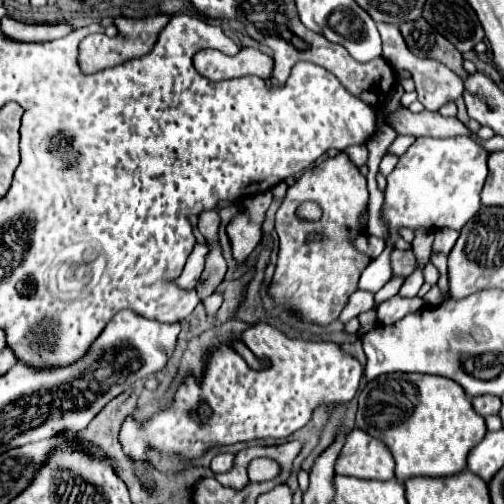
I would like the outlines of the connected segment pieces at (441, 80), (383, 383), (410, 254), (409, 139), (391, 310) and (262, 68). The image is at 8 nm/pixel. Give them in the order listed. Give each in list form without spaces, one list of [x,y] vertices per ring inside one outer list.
[[[394,41],[384,57],[392,67],[408,69],[416,83],[418,101],[428,111],[438,111],[448,101],[456,101],[462,95],[464,81],[446,65],[434,59],[420,59],[412,55],[402,41]]]
[[[390,373],[368,381],[358,395],[356,427],[388,445],[400,483],[412,477],[462,473],[468,453],[488,431],[484,417],[474,413],[468,395],[456,381],[422,373]]]
[[[394,249],[390,253],[390,265],[392,265],[392,275],[406,279],[416,271],[418,261],[416,261],[416,255],[412,249],[406,249],[406,251]]]
[[[398,135],[396,137],[396,141],[390,145],[390,149],[388,149],[388,153],[394,153],[394,155],[402,155],[412,143],[414,143],[416,139],[412,137],[412,135]]]
[[[396,295],[396,297],[388,299],[388,301],[384,301],[384,303],[376,309],[378,321],[380,321],[382,325],[392,325],[394,321],[402,319],[404,315],[422,309],[422,305],[424,305],[424,301],[422,301],[420,297],[404,299],[404,297],[398,297],[398,295]]]
[[[240,49],[238,55],[228,57],[220,51],[198,51],[194,55],[194,67],[200,75],[212,81],[222,79],[234,79],[242,75],[256,75],[262,79],[268,79],[268,73],[272,73],[272,57],[258,51],[258,49]]]

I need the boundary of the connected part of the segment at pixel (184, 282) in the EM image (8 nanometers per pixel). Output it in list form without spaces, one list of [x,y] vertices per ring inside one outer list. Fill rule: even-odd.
[[[192,251],[182,275],[176,279],[176,284],[184,289],[190,289],[196,286],[196,281],[205,267],[205,258],[208,251]],[[204,259],[204,261],[202,261]]]

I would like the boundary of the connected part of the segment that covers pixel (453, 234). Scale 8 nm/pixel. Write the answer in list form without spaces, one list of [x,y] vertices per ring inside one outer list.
[[[438,229],[436,231],[436,251],[450,253],[456,239],[458,239],[458,231],[454,231],[454,229]]]

